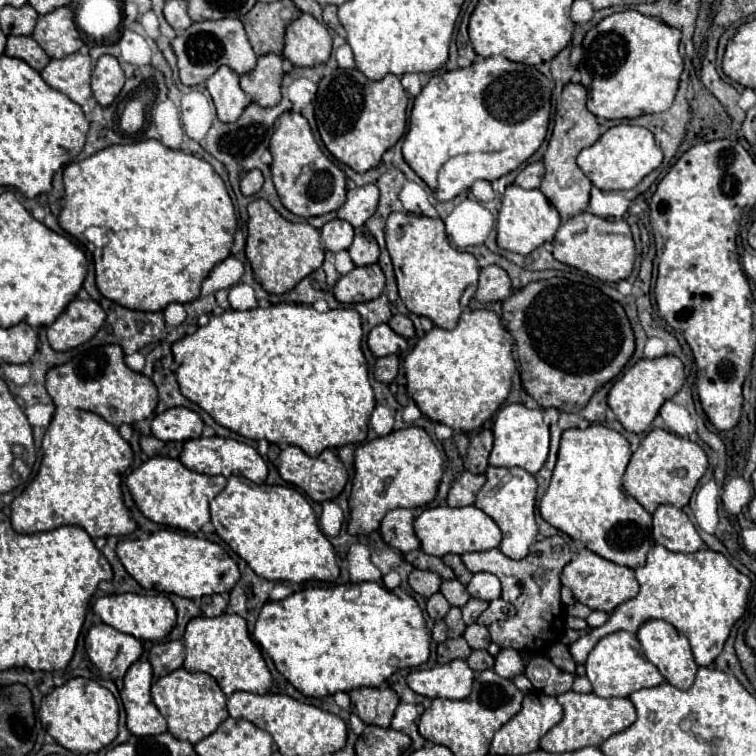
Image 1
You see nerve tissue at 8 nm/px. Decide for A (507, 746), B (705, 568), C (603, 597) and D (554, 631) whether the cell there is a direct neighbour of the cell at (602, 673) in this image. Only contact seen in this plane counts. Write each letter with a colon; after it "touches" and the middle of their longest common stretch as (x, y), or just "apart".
A: apart
B: touches (608, 634)
C: apart
D: apart

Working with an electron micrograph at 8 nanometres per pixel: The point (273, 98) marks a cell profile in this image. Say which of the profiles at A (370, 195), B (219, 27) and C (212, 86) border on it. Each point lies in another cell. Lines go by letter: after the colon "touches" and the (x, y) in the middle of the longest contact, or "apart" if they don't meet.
A: apart
B: touches (252, 69)
C: touches (244, 90)

